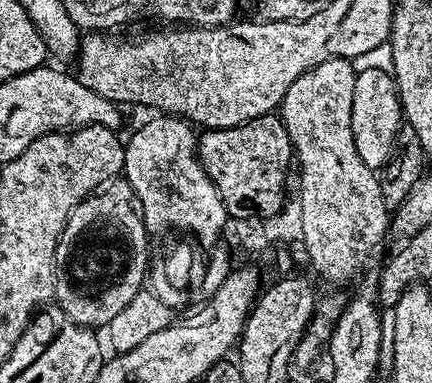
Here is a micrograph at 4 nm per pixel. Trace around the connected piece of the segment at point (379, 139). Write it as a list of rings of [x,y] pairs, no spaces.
[[[371,68],[368,72],[360,72],[354,76],[354,91],[352,92],[352,140],[356,140],[356,152],[360,152],[360,160],[368,164],[368,168],[375,172],[390,160],[390,153],[396,140],[396,132],[404,125],[402,105],[398,99],[398,89],[391,72],[380,72]]]

